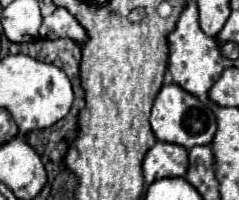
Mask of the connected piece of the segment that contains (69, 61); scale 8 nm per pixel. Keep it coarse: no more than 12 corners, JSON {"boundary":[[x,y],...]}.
{"boundary":[[70,38],[18,44],[18,52],[68,72],[74,104],[54,130],[76,132],[84,106],[78,64],[80,44]]}

